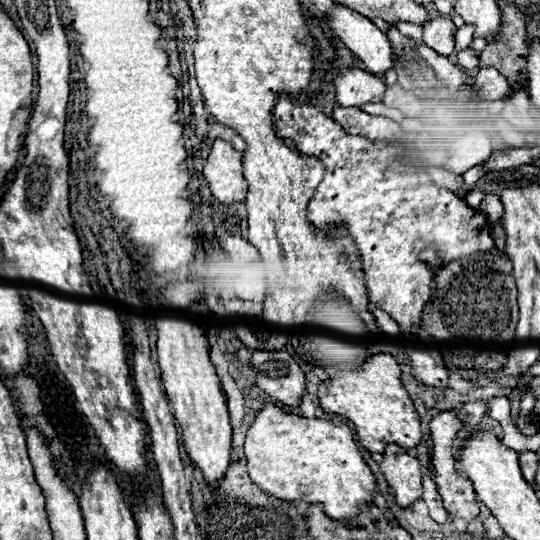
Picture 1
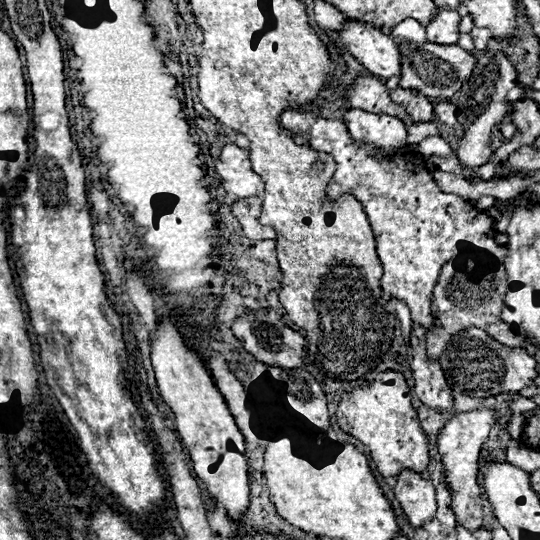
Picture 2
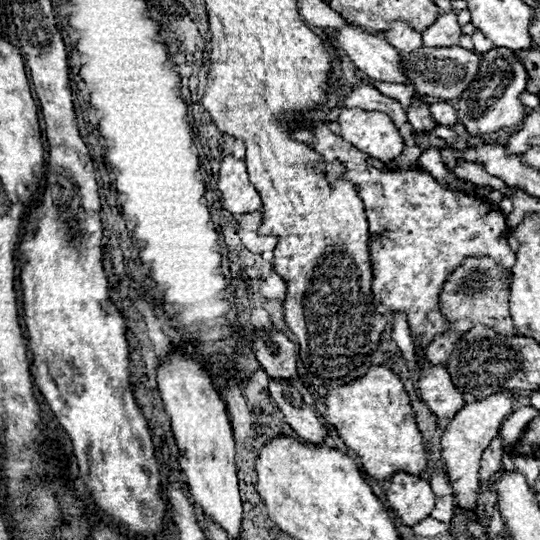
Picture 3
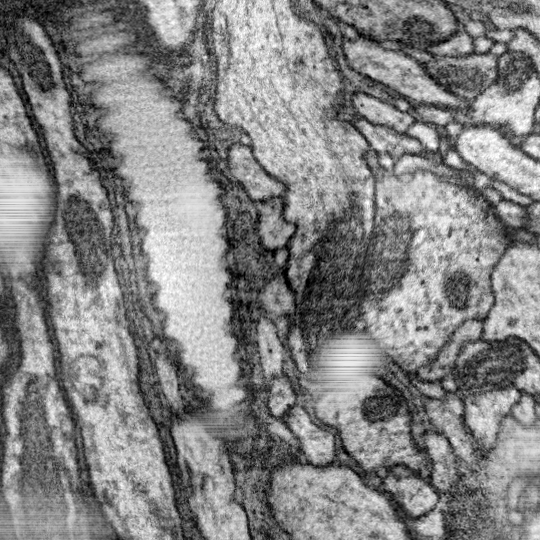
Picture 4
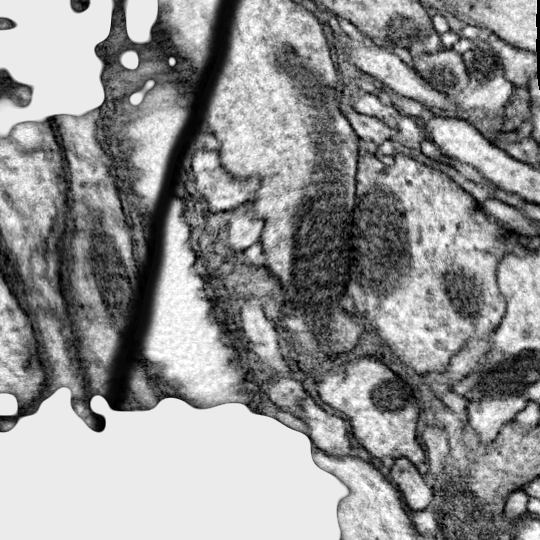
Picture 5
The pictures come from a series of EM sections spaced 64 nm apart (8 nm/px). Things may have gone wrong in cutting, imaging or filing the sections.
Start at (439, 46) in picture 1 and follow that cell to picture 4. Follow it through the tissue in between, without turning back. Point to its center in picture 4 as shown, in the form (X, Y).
(460, 45)

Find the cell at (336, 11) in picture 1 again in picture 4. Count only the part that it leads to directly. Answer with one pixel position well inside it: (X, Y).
(388, 68)

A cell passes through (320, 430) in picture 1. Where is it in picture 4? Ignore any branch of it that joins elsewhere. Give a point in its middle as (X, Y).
(325, 509)

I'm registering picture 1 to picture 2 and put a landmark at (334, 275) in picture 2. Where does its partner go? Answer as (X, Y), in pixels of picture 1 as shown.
(314, 296)

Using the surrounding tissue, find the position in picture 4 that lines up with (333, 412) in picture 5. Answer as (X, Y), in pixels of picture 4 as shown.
(325, 427)

